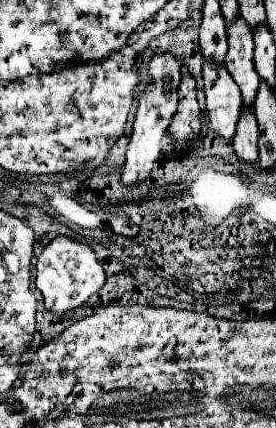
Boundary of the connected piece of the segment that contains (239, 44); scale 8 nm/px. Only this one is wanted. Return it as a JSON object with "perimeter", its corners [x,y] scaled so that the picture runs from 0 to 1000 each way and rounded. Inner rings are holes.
{"perimeter":[[[873,37],[822,61],[830,117],[815,131],[815,154],[844,187],[866,196],[880,220],[880,248],[909,248],[938,201],[938,173],[917,154],[917,75]]]}

